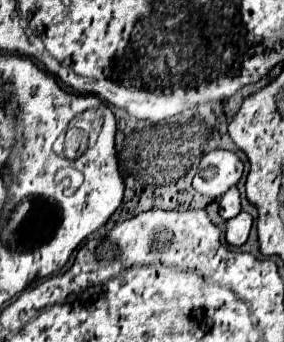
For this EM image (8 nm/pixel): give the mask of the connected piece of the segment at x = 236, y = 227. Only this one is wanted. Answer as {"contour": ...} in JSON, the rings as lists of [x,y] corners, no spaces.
{"contour":[[[241,212],[233,220],[229,220],[227,222],[227,230],[225,230],[227,244],[243,246],[247,236],[249,236],[249,232],[251,232],[251,224],[253,224],[253,218],[247,212]]]}

